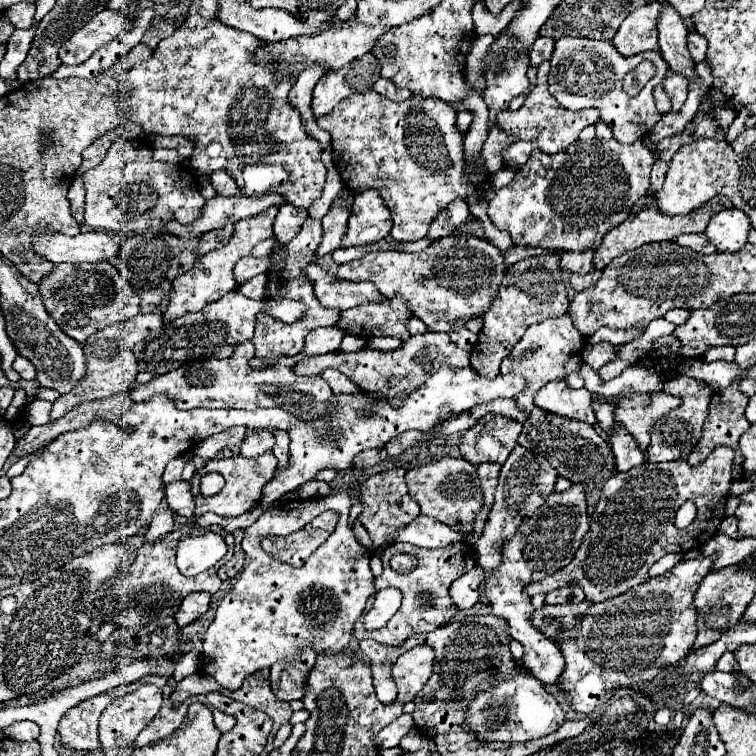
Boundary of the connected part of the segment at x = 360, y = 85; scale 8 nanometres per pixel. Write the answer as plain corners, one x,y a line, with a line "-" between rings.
371,53
351,61
347,67
341,67
339,71
323,75
313,89
313,101
311,101
313,117
319,119
331,113
331,109
347,95
369,91
379,77
381,77
379,63

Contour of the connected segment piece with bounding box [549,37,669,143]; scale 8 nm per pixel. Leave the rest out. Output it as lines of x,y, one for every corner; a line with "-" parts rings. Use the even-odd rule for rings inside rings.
561,37
557,43
555,43
555,49
553,49
553,57
551,57
551,71
549,71
549,91
551,95
565,107
565,109
587,109
587,107
593,107
593,109
599,109
599,115
603,119
603,123
607,127
611,127
613,131
613,137
619,141
619,143
635,143
639,139
643,139
655,125
657,121
663,117
663,113
657,109
655,105
655,99
653,99
653,89
655,85
659,85
665,75
667,75
667,63
661,59
661,53
657,51
647,51
647,53
639,53
639,55
631,55
631,57
623,57
611,41
593,41
593,39
583,39
583,37
-
649,59
655,67
657,67
657,73
655,77
641,89
639,95
635,97
629,97
625,91
623,91
623,77
627,73
631,73
641,61

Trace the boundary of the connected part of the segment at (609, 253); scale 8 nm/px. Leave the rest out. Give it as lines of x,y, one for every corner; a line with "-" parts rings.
649,195
641,197
641,199
637,199
631,215
627,217
627,223
623,223
623,227
615,227
615,231
611,231
611,235
607,235
607,239
603,239
603,243
599,245
599,251
595,251
595,255
593,255
593,269
605,269
615,257
623,255
629,249
637,249
645,243
671,241
681,233
703,233
711,215
715,211
723,211
723,209
729,209
729,207
733,207
733,203
725,195
719,195
719,197
711,199
707,205
699,207
699,211
691,211
683,217
681,215
671,217
671,215
659,215
659,211
655,211
655,205
651,203

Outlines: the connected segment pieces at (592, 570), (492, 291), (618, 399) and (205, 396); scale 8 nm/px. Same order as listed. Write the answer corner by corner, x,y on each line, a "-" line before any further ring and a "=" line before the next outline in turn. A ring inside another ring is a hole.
717,447
699,467
691,467
685,459
677,459
657,465
643,463
627,473
615,473
601,489
599,503
593,511
595,515
591,515
589,521
589,531
573,561
527,587
527,593
545,595
567,585
577,585
585,591
589,603
601,603
649,581
647,571
657,559
667,553
685,553
693,547
703,547
703,543
717,533
725,517
729,481
733,481
731,467
733,453
729,447
-
685,501
697,505
697,517
687,529
677,529
673,525
675,511
=
451,235
419,253
377,251
365,255
363,259
339,265
335,277
355,283
371,281
385,297
399,295
405,299
411,313
419,317
429,331
451,333
457,321
467,323
491,307
505,273
503,255
493,243
475,235
=
663,391
653,393
653,395
643,395
643,393
633,393
627,397
613,395
597,395
601,403
613,403
615,405
615,421
625,425
627,431
633,435
637,441
639,449
647,457
647,445
649,445
649,427
655,423
663,413
675,409
679,405
679,399
673,399
673,395
663,395
=
319,327
311,331
305,339
305,347
299,355
279,360
273,369
267,371
251,371
247,367
251,359
251,343
241,343
235,353
229,359
211,359
211,361
191,361
183,367
153,377
145,385
135,385
129,389
129,395
133,401
147,401
153,399
157,393
169,397
177,409
259,409
259,407
287,407
287,413
297,415
303,421
317,421
319,417
325,417
329,413
327,403
333,397
331,387
321,377
299,377
291,371
291,367
305,359
315,357
321,353
337,351
343,339
343,331
333,327

